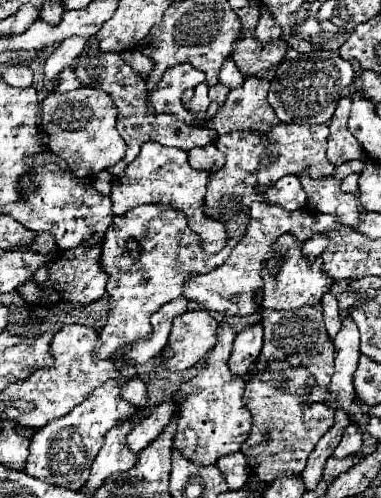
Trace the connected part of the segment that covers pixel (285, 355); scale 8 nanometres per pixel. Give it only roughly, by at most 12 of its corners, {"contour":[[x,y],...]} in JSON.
{"contour":[[320,306],[262,310],[258,366],[306,366],[328,402],[334,346]]}

